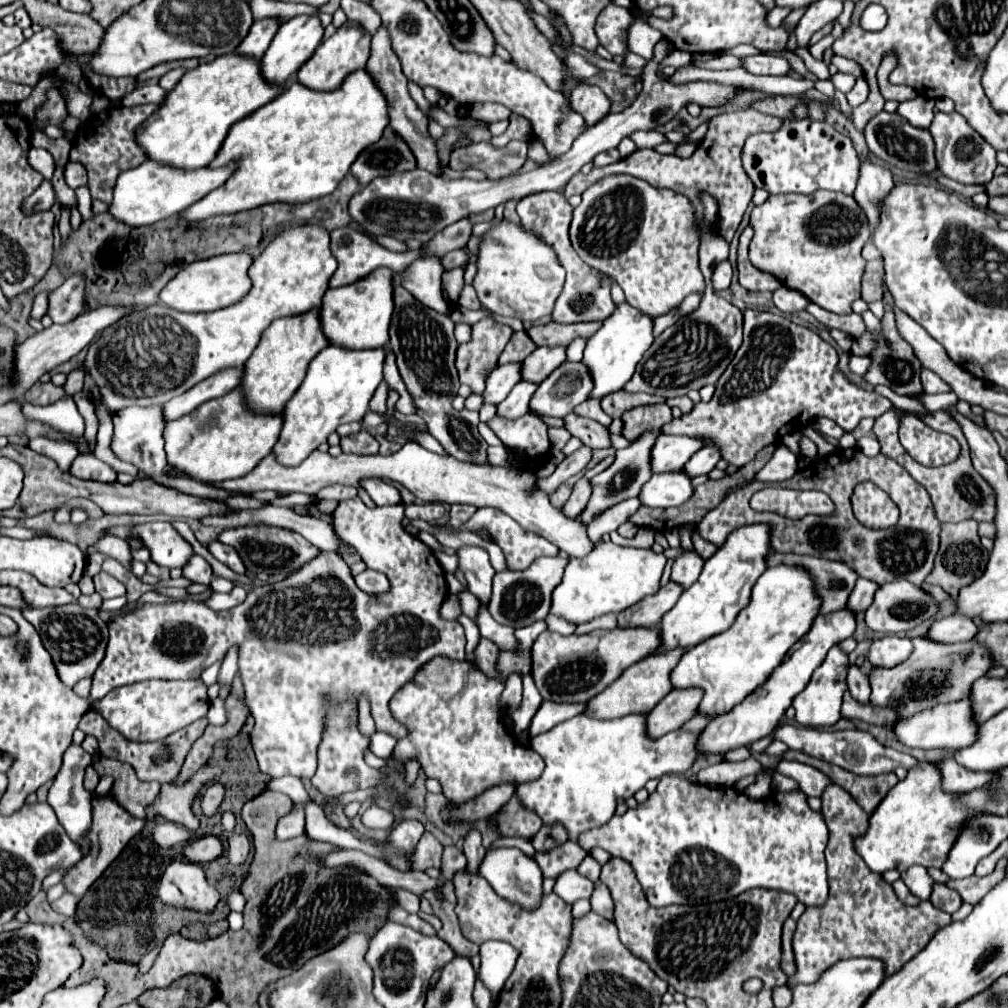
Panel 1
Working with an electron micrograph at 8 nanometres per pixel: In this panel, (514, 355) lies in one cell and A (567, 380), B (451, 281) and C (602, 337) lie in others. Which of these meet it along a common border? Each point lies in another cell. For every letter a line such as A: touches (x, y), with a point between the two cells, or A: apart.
A: apart
B: apart
C: apart

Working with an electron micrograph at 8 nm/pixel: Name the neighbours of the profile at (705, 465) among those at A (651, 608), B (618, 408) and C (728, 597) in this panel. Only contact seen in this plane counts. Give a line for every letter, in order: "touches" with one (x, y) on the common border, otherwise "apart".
A: apart
B: apart
C: apart

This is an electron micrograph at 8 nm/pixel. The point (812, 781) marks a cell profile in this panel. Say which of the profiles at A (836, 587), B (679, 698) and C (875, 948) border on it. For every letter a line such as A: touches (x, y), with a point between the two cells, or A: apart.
A: apart
B: apart
C: touches (824, 790)

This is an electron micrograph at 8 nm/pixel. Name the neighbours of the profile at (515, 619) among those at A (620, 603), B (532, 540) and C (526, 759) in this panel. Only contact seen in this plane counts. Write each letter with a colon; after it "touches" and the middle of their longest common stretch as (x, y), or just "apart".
A: touches (557, 585)
B: touches (532, 563)
C: touches (530, 623)

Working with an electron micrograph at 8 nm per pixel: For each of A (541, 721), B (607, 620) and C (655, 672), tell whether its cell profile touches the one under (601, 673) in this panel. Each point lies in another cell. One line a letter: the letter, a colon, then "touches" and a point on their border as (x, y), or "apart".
A: touches (564, 702)
B: touches (595, 629)
C: touches (621, 674)

